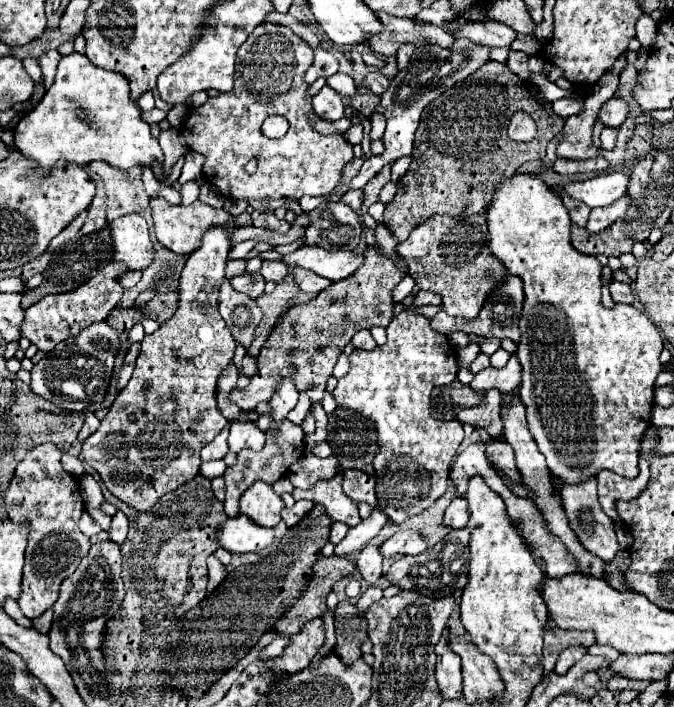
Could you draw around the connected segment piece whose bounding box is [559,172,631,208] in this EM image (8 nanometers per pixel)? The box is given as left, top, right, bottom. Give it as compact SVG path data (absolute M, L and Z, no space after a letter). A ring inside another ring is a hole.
M611 172L611 174L603 174L597 178L585 180L585 182L567 184L567 186L559 188L559 192L565 192L575 200L585 202L589 208L609 206L627 194L629 180L631 180L631 176L625 172Z

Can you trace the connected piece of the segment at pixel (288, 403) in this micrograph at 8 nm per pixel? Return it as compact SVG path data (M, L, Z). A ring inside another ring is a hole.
M281 378L277 388L275 388L275 394L271 398L271 414L275 418L275 424L269 428L269 430L275 430L279 426L279 422L287 416L287 412L291 408L295 408L297 404L297 388L295 388L295 382L291 378Z

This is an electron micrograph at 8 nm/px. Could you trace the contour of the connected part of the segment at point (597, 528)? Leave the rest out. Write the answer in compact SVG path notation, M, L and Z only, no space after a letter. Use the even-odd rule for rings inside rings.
M587 478L585 482L579 484L567 484L563 486L563 508L569 520L571 530L577 534L577 538L581 540L581 544L597 558L601 558L603 562L609 562L615 558L615 554L621 550L615 530L613 530L613 520L601 510L599 500L597 500L597 480L595 478Z

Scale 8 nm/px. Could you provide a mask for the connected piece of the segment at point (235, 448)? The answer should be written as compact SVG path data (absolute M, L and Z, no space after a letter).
M233 420L231 422L231 434L229 434L229 450L237 454L241 448L253 448L259 450L265 444L265 432L259 430L259 426L251 420Z

